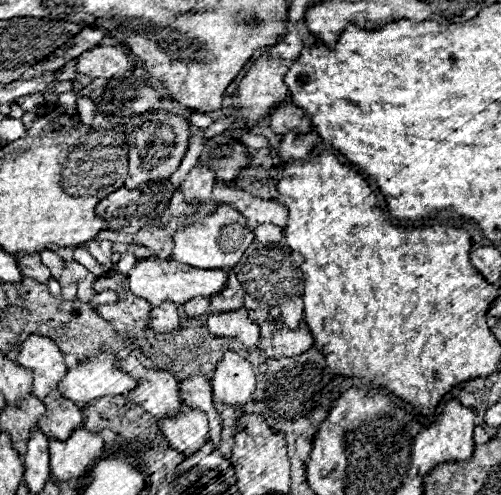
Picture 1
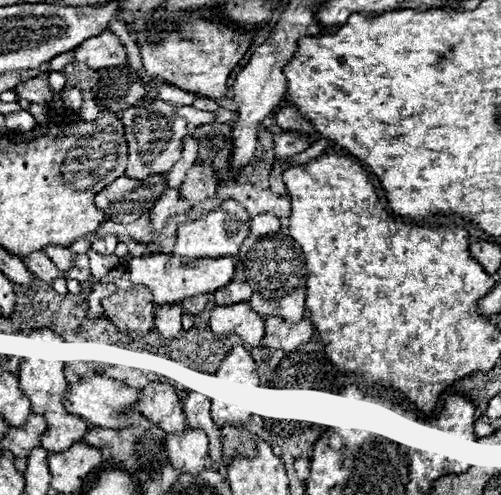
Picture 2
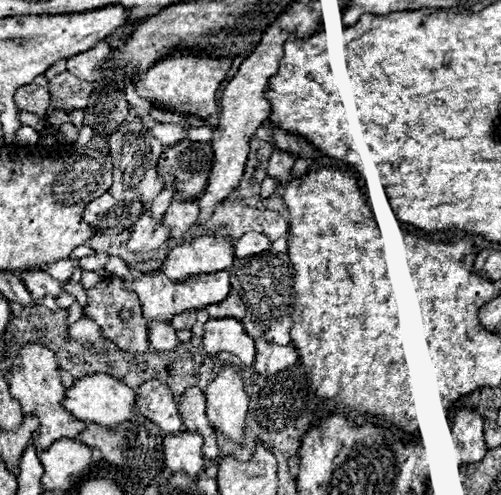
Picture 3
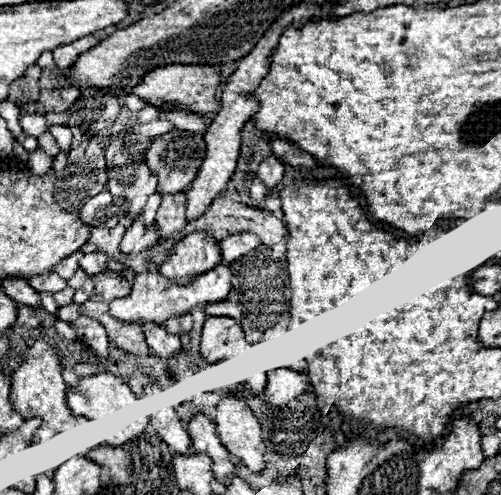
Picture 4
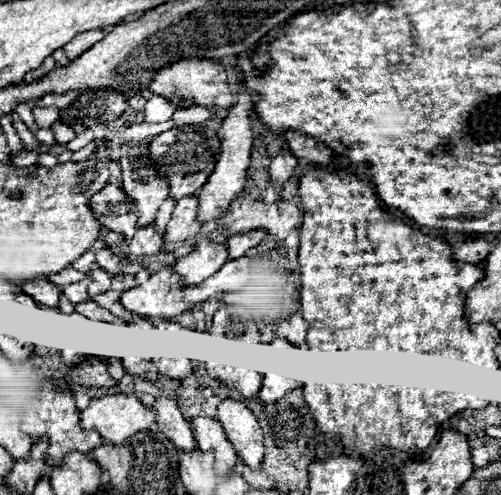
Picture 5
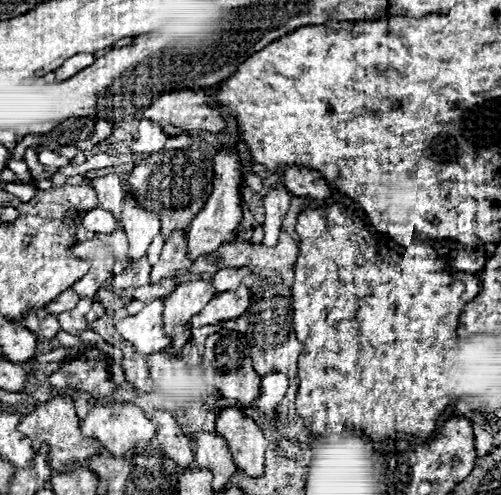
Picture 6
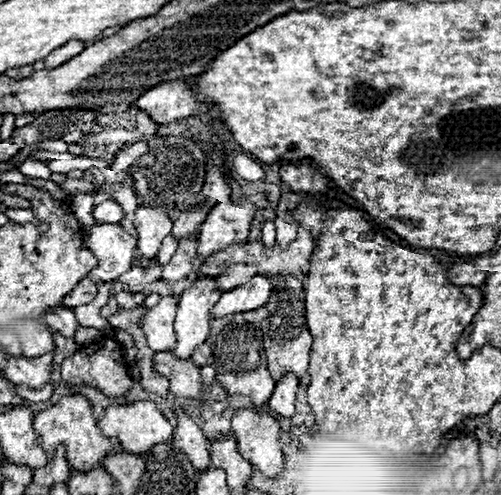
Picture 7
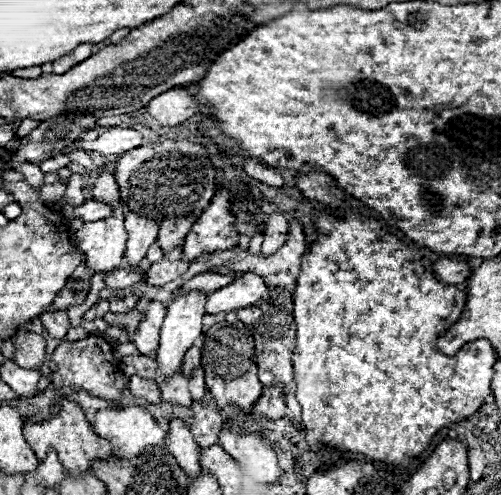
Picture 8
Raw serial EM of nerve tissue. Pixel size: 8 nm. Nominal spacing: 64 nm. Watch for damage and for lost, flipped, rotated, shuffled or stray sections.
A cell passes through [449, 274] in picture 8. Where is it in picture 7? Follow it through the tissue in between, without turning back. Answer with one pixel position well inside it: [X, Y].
[465, 275]

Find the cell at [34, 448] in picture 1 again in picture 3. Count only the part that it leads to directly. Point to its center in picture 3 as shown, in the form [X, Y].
[30, 479]

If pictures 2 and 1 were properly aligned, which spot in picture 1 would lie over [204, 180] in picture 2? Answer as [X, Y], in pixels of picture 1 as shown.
[201, 196]

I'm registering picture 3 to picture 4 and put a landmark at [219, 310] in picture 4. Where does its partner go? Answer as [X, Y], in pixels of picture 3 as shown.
[222, 313]

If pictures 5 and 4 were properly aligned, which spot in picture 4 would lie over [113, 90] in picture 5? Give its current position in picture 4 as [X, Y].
[101, 99]

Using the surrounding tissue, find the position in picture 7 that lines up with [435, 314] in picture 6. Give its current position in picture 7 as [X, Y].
[442, 328]

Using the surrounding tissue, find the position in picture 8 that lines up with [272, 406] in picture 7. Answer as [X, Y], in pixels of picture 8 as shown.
[261, 403]

